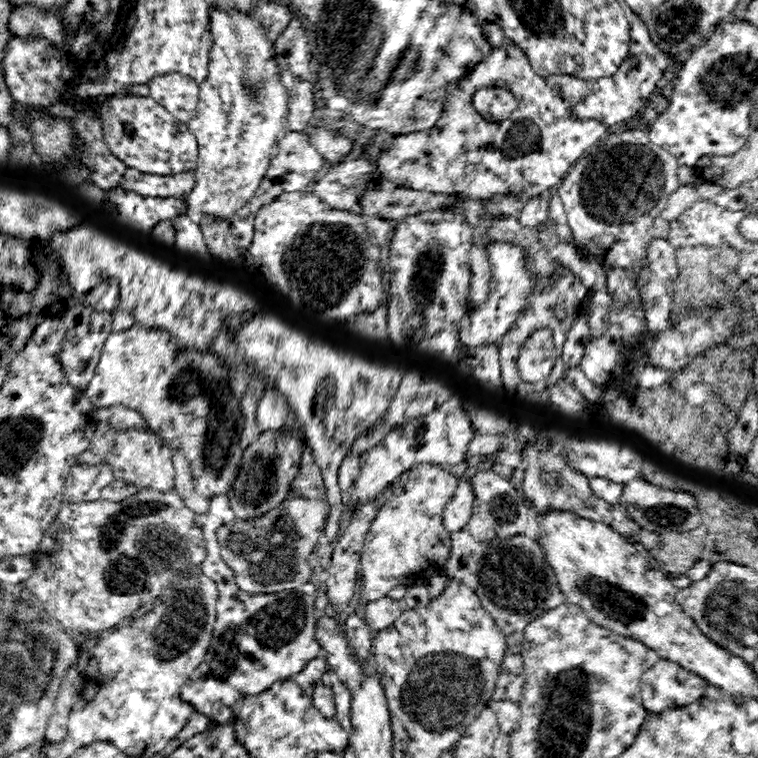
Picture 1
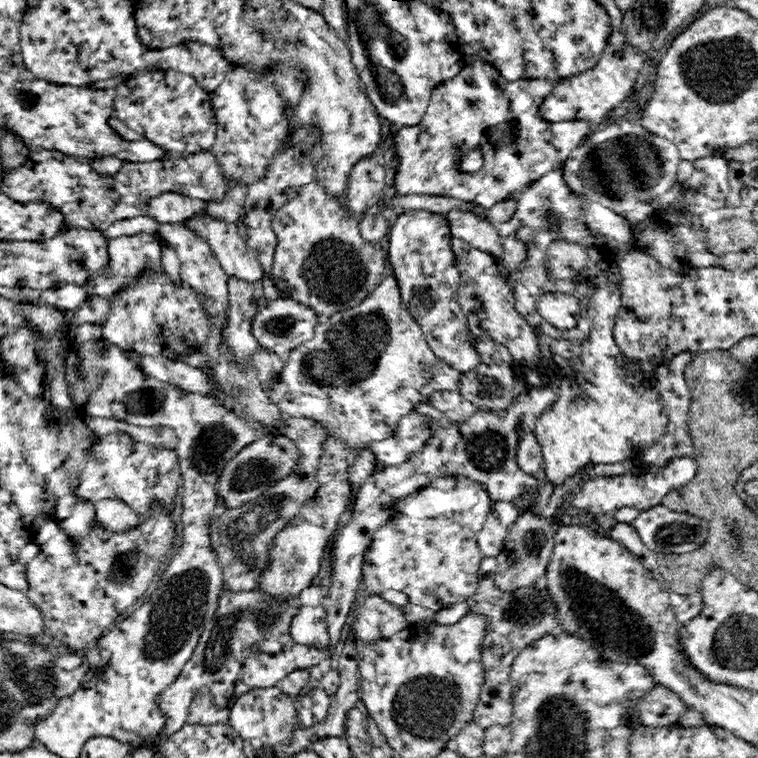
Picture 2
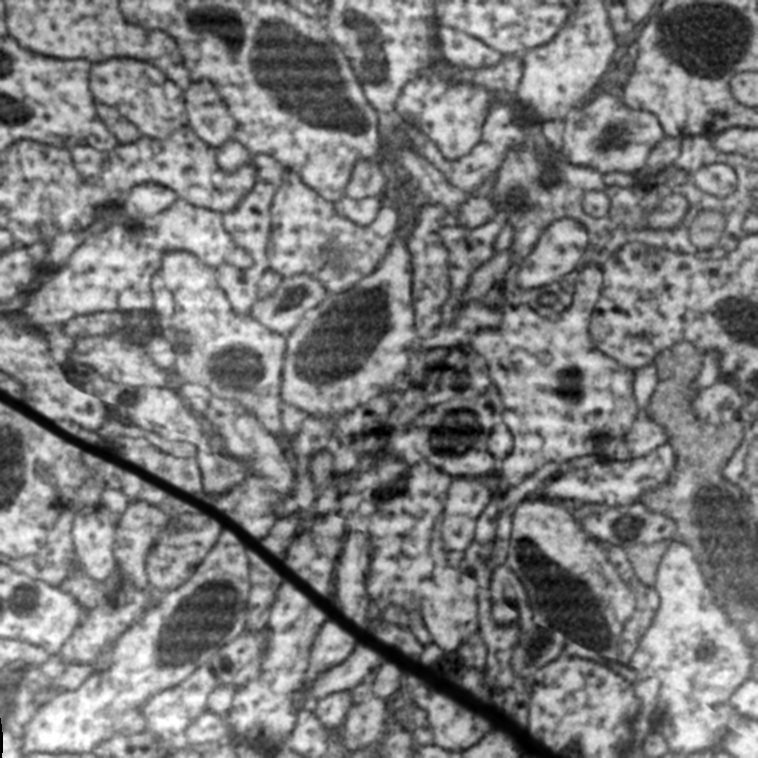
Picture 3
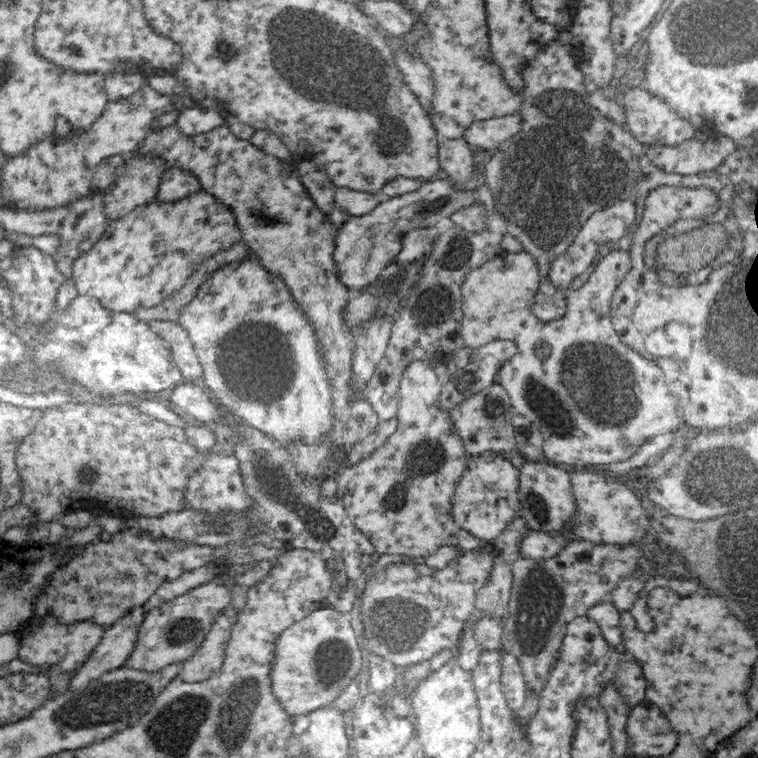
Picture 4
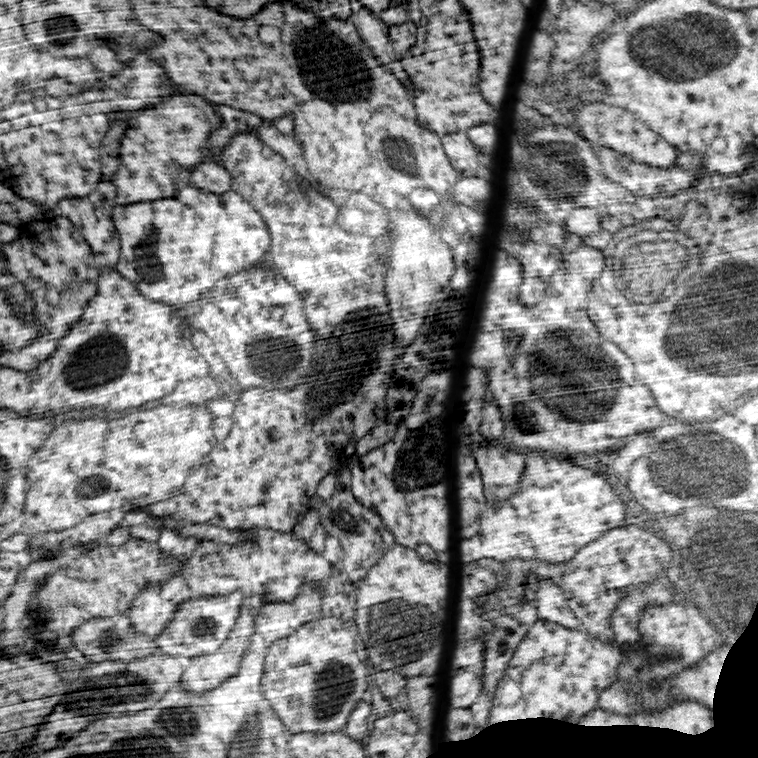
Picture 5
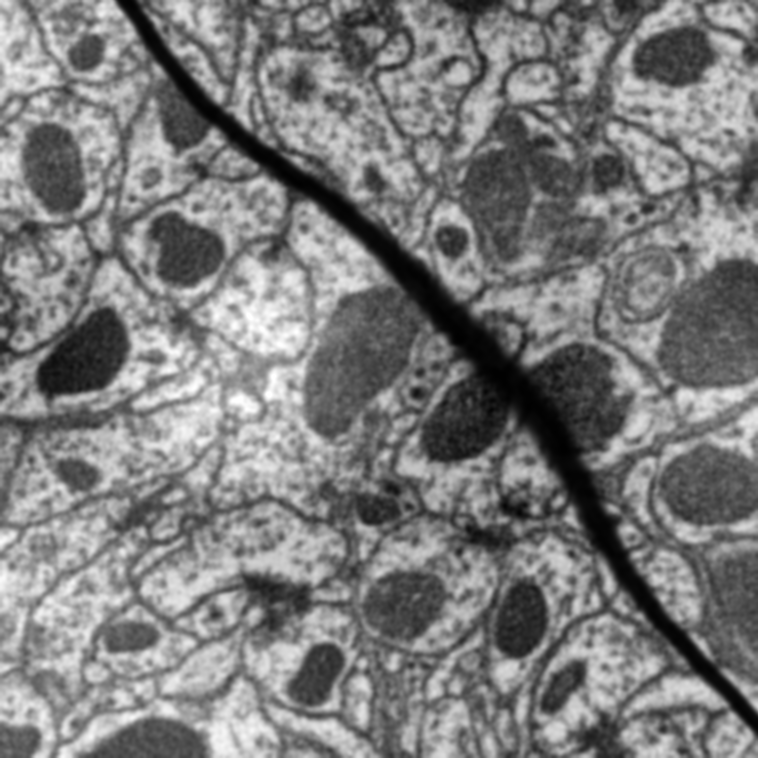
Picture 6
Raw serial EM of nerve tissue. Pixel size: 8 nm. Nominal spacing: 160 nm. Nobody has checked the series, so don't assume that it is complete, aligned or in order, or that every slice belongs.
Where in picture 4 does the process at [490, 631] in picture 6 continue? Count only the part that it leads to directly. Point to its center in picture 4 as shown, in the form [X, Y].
[514, 684]

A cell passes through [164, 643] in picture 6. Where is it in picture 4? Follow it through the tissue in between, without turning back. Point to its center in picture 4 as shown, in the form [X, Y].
[70, 647]

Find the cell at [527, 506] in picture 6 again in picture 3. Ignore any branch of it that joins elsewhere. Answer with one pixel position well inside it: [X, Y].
[466, 500]

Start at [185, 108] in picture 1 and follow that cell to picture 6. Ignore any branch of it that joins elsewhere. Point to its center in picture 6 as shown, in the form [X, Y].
[91, 18]

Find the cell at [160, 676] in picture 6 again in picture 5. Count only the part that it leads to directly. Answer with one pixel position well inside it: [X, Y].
[208, 671]

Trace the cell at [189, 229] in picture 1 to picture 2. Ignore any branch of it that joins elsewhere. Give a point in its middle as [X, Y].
[200, 271]

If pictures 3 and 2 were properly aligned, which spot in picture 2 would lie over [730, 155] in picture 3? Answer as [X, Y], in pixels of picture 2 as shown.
[745, 179]

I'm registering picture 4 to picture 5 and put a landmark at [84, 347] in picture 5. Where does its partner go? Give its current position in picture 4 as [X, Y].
[50, 355]

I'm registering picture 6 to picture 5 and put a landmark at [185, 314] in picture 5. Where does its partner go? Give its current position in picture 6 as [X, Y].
[185, 304]

